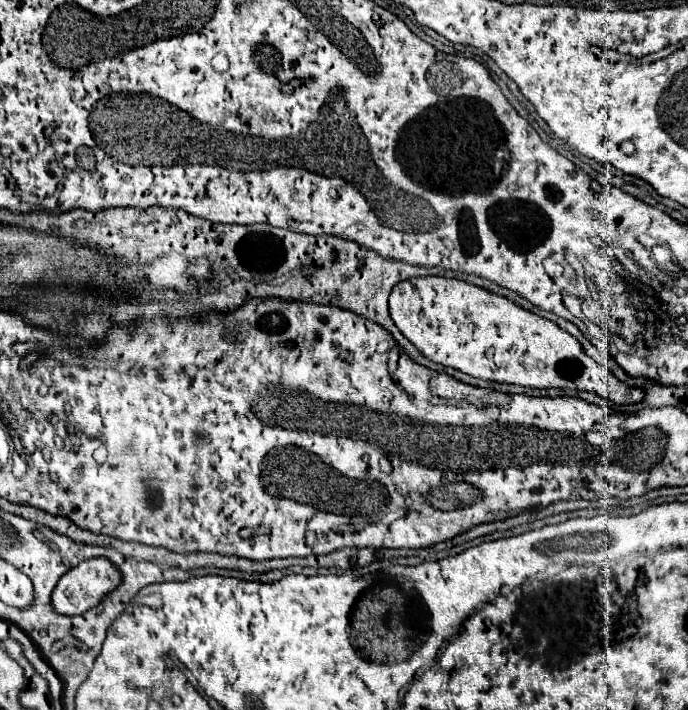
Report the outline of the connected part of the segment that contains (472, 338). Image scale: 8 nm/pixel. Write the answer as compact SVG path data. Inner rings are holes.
M428 276L402 282L390 294L390 316L426 358L474 378L528 388L596 392L610 374L586 356L574 336L550 320L462 280Z

